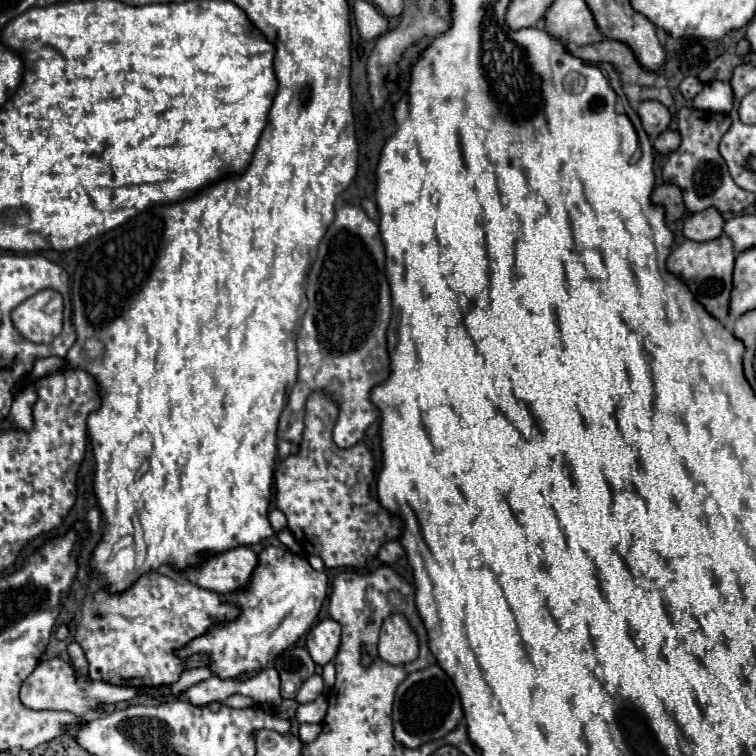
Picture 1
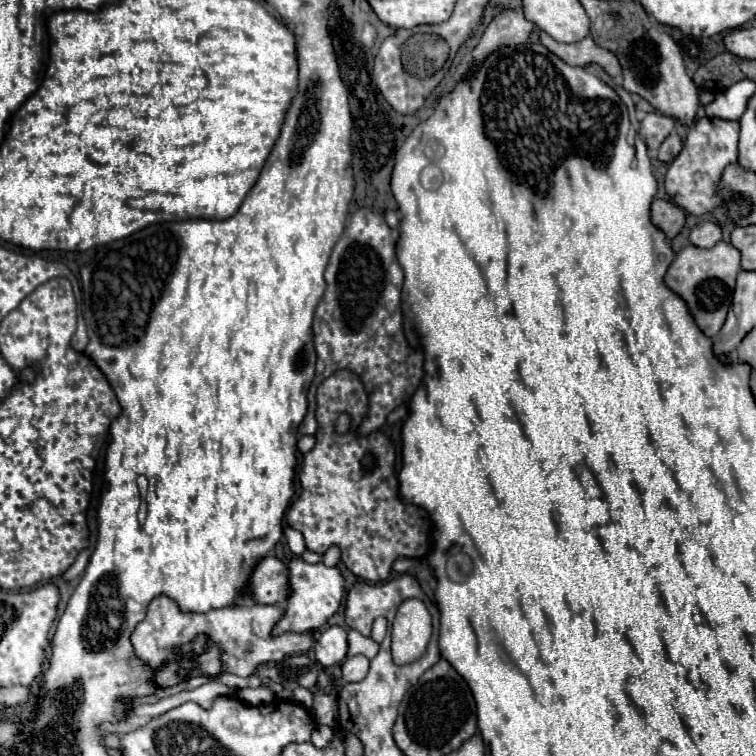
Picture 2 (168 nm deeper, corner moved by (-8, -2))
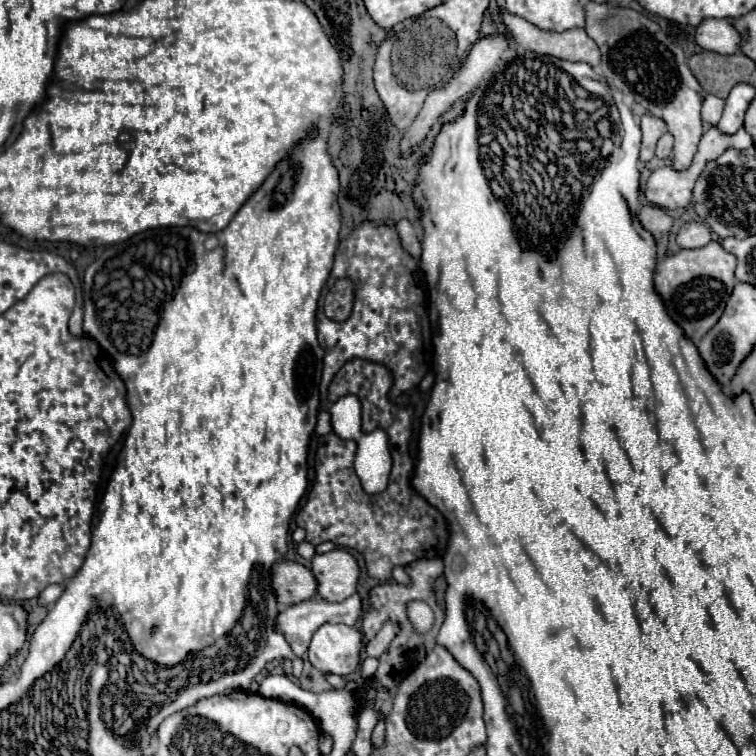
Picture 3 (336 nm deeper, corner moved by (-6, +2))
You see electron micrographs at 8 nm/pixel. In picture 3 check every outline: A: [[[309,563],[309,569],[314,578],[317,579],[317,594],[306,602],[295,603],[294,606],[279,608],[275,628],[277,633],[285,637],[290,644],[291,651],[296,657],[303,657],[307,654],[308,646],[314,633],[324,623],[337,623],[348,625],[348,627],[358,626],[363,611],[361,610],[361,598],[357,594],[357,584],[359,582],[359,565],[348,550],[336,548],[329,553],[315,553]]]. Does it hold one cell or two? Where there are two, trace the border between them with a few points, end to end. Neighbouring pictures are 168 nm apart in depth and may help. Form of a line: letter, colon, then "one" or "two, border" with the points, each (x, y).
A: two, border (356, 593), (351, 594), (340, 602), (328, 602), (325, 599), (315, 597)

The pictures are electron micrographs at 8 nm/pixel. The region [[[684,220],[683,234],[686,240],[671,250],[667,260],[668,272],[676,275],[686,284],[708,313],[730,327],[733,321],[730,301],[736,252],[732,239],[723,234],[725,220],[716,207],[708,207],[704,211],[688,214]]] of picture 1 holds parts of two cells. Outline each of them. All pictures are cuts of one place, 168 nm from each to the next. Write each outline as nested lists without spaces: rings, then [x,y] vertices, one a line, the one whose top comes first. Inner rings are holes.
[[[716,207],[684,217],[683,234],[686,240],[706,242],[723,235],[725,220]]]
[[[723,234],[712,241],[684,240],[681,245],[674,246],[668,256],[667,269],[669,273],[676,275],[686,284],[694,297],[708,310],[708,313],[711,313],[725,326],[730,327],[733,321],[730,301],[735,260],[736,252],[732,239]]]

